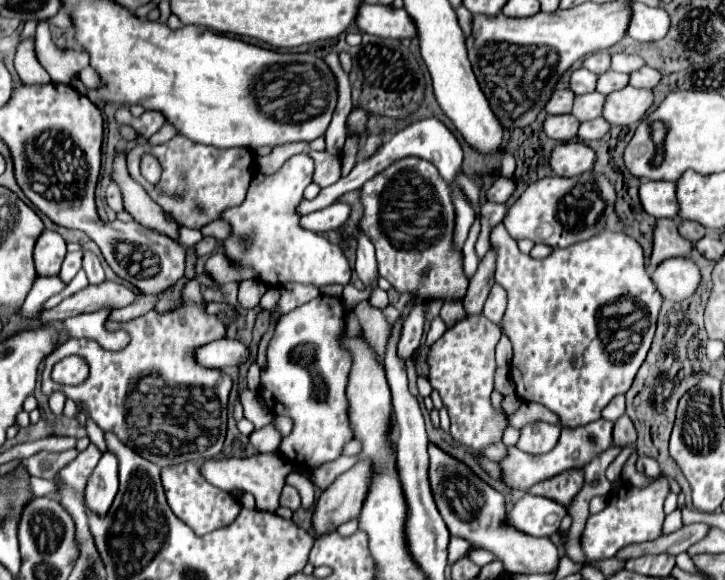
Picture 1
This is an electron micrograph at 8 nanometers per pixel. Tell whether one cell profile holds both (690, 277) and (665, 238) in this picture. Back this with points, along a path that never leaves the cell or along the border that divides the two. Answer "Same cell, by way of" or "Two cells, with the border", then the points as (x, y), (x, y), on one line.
Two cells, with the border (651, 271), (653, 269), (656, 269), (657, 265), (660, 265), (664, 260), (669, 260), (677, 257), (690, 257)

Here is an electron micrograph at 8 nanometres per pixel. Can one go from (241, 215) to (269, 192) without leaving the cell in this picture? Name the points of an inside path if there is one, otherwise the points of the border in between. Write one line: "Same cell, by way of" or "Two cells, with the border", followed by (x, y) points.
Same cell, by way of (256, 206)

